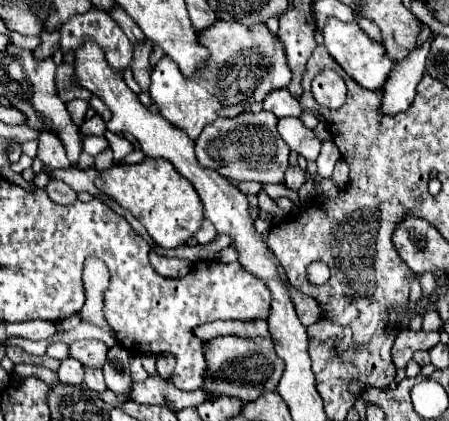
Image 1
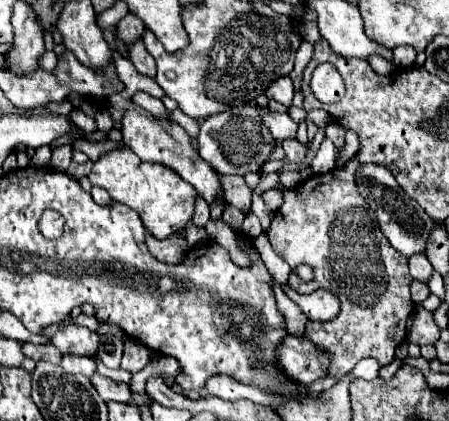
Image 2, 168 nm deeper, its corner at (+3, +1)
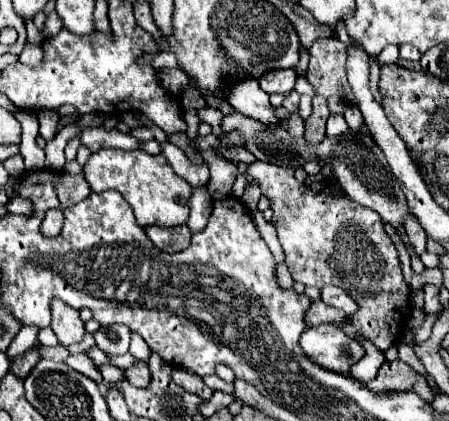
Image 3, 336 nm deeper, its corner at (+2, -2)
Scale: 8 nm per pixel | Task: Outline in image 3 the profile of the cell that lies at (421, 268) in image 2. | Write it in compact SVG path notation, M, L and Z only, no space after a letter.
M414 217L406 219L406 235L414 247L414 255L420 257L426 251L426 233L424 229L418 225L418 221Z

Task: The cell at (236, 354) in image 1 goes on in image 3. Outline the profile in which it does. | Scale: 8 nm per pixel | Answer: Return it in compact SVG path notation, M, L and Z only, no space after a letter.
M320 325L306 329L300 337L300 349L310 355L316 365L334 369L336 373L348 373L350 365L362 359L362 345L352 341L336 325Z

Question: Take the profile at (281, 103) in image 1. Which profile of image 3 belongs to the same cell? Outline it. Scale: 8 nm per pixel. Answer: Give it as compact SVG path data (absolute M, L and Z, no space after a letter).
M276 69L266 73L260 79L260 87L268 93L268 95L288 95L294 89L294 81L296 81L296 71L294 69Z

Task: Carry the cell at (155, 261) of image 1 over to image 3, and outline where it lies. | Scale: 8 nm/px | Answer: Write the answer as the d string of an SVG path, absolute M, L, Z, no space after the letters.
M154 225L146 229L146 235L160 251L166 253L178 253L190 245L190 229L186 225L178 225L174 229L164 229Z

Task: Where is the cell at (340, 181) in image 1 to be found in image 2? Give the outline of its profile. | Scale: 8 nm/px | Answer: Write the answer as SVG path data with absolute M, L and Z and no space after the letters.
M347 130L345 136L345 156L353 156L359 150L359 136L353 130Z

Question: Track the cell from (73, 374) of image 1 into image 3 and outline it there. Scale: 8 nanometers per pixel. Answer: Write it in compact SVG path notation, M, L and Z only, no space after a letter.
M78 353L78 355L70 355L70 357L66 359L66 365L70 365L70 367L72 367L74 371L78 371L78 373L90 377L90 379L96 381L96 383L102 381L102 373L100 373L100 369L94 365L94 361L92 361L88 355L82 355L82 353Z

